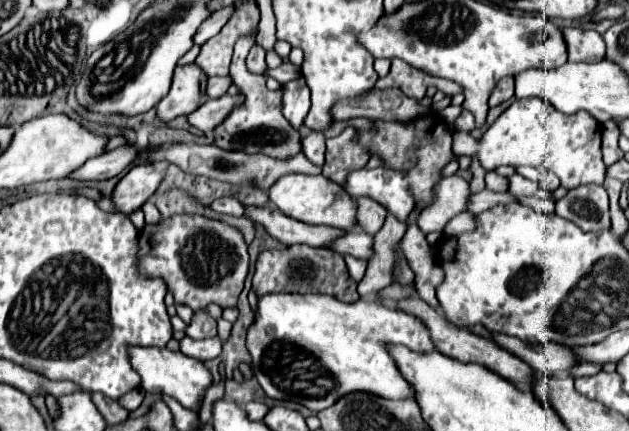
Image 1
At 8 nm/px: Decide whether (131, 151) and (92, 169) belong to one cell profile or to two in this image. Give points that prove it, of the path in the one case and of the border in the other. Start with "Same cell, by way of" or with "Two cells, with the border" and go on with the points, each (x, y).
Same cell, by way of (111, 158)

